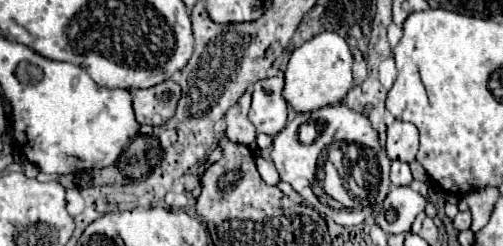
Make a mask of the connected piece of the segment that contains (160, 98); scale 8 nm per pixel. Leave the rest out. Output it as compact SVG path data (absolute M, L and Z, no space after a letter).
M172 79L148 89L132 91L132 103L136 111L136 121L146 125L162 125L174 115L174 105L178 103L180 87Z

